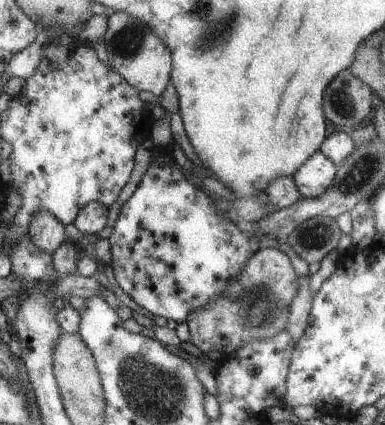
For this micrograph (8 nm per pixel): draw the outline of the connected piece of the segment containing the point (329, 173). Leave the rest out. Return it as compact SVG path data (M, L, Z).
M318 150L293 175L302 198L315 198L330 190L336 177L336 164Z

